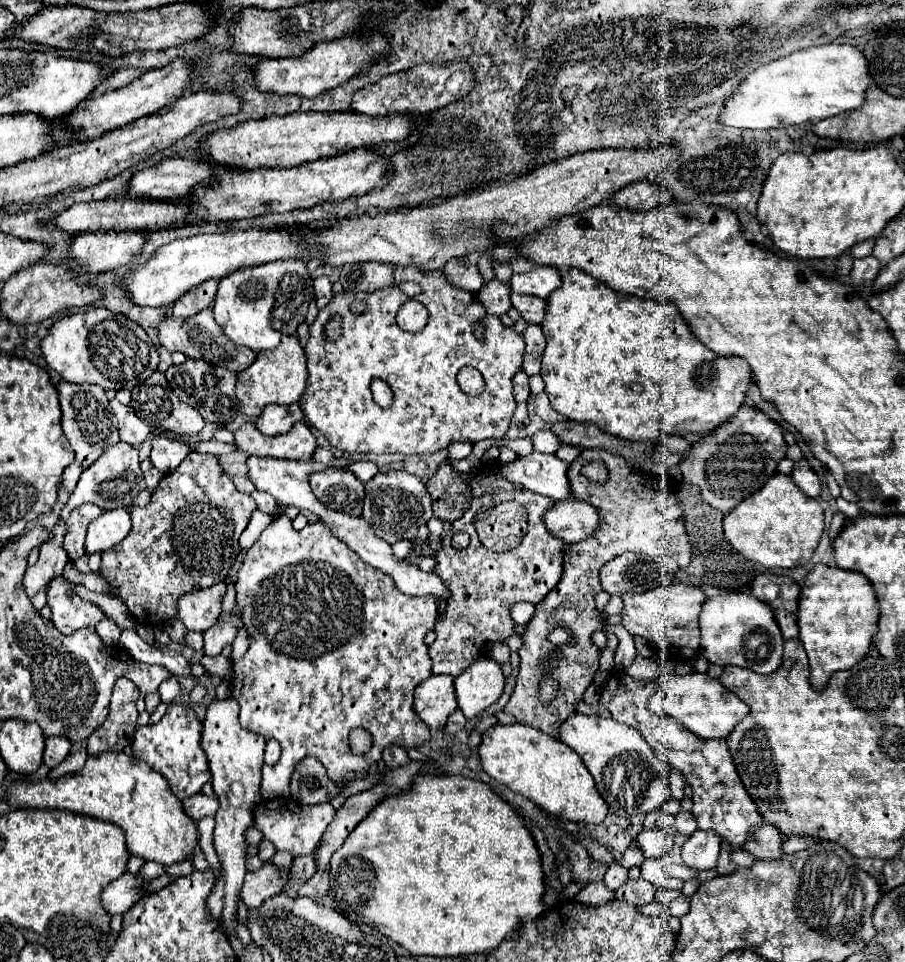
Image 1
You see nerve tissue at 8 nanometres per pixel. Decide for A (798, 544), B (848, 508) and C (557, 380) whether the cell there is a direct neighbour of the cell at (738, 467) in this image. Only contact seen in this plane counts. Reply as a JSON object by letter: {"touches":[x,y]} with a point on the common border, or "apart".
{"A":{"touches":[750,494]},"B":"apart","C":{"touches":[730,418]}}

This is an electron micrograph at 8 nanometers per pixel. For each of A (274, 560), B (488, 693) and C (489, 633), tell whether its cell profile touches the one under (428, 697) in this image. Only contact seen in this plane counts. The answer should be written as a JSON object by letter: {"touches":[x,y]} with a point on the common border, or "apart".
{"A":{"touches":[413,701]},"B":{"touches":[455,693]},"C":{"touches":[443,673]}}

